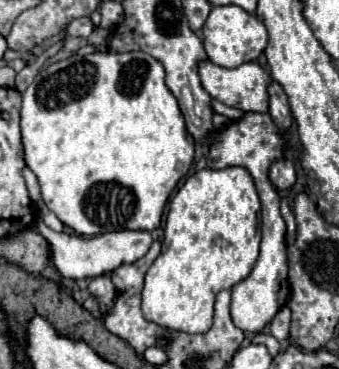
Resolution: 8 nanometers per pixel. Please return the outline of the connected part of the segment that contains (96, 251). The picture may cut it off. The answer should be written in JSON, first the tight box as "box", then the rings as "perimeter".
{"box":[34,218,152,280],"perimeter":[[[40,218],[34,224],[34,230],[38,234],[42,234],[52,250],[52,264],[58,268],[58,272],[64,278],[72,278],[72,280],[82,280],[82,278],[96,278],[100,274],[108,274],[112,270],[116,270],[122,264],[132,264],[138,258],[142,258],[150,244],[152,244],[152,236],[150,232],[134,232],[134,230],[120,230],[120,232],[108,232],[108,234],[100,234],[94,238],[82,238],[78,234],[66,234],[66,232],[54,232],[50,230]]]}

